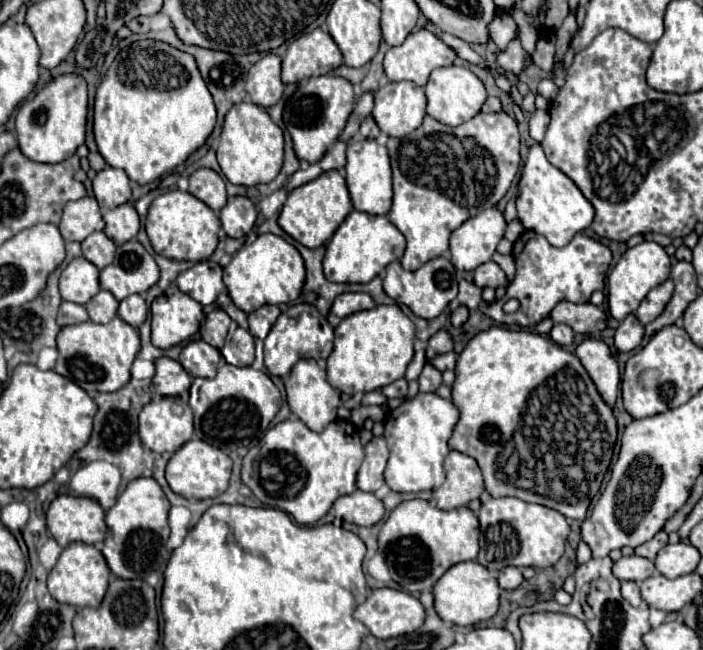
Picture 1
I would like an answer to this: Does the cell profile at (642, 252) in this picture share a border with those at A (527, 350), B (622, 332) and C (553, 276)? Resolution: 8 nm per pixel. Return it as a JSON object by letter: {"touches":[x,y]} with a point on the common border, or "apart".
{"A":"apart","B":{"touches":[627,316]},"C":{"touches":[605,278]}}

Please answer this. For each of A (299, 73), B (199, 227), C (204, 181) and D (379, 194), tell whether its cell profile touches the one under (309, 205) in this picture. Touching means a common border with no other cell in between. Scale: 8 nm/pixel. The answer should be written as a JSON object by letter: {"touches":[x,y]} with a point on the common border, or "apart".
{"A":"apart","B":"apart","C":"apart","D":{"touches":[347,189]}}

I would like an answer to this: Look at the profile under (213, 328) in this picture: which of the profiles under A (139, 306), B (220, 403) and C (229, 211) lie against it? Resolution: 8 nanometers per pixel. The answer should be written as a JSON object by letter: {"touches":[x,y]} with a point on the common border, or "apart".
{"A":"apart","B":"apart","C":"apart"}

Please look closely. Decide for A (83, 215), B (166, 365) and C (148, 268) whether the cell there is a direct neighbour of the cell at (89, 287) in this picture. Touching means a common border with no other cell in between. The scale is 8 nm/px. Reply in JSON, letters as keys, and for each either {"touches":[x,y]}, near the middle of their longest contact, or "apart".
{"A":"apart","B":"apart","C":{"touches":[99,280]}}

